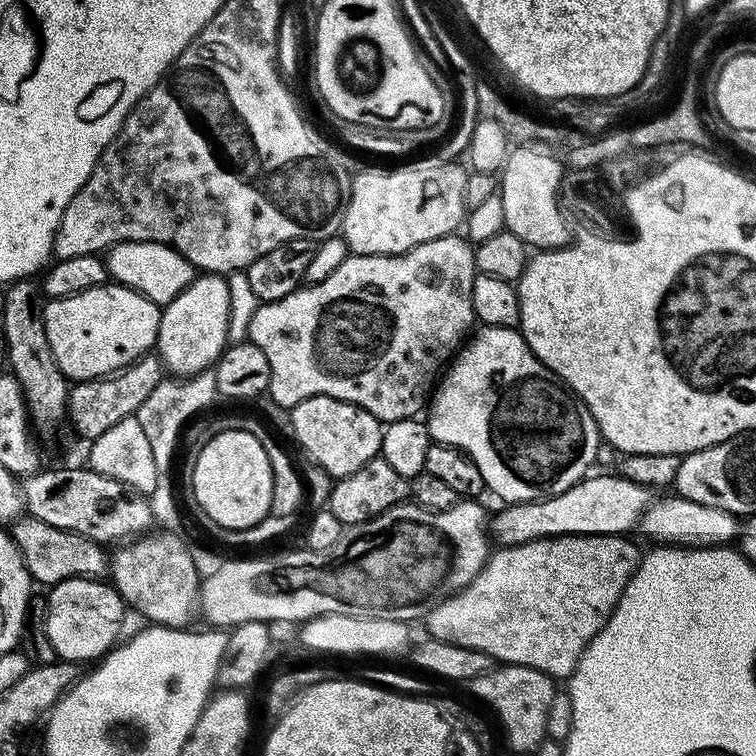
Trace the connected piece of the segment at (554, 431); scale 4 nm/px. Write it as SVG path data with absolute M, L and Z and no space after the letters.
M481 327L467 341L466 346L461 347L455 353L454 359L447 365L446 371L439 377L438 383L430 397L430 403L426 408L426 423L428 434L433 441L438 444L452 444L456 448L462 449L482 470L484 487L490 493L493 492L498 499L504 500L505 505L525 504L537 498L547 498L557 496L566 490L573 488L578 481L585 479L589 475L592 463L596 460L596 455L600 452L602 437L590 410L580 401L579 396L568 387L564 381L558 379L549 368L530 350L530 346L524 341L523 336L515 328L485 328Z

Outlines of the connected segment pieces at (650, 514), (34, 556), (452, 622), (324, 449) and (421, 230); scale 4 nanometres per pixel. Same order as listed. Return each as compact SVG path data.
M669 494L665 500L653 499L644 511L638 525L650 539L656 540L660 546L678 548L723 548L731 545L739 537L741 521L726 510L718 510L718 506L702 506L702 502L690 502L686 498Z
M21 516L11 525L10 535L19 547L29 576L37 585L51 586L60 584L63 580L100 578L109 571L109 553L95 540L66 530L58 530L58 526L50 526L33 516Z
M620 534L546 536L543 540L509 544L497 549L489 555L474 582L427 612L427 635L454 646L482 650L482 654L491 656L501 665L521 664L553 678L571 677L586 646L602 630L602 626L606 626L616 603L631 582L642 559L641 549L636 549L628 538Z
M329 396L306 398L290 410L292 416L292 432L298 443L304 447L304 452L324 472L329 472L332 478L354 474L366 462L380 456L382 422L374 418L364 408L345 400L335 400Z
M463 163L460 164L424 164L421 168L368 168L365 172L356 172L352 178L352 193L350 202L346 206L342 235L348 243L349 253L357 256L397 256L403 252L409 252L414 246L430 242L434 238L451 236L457 231L456 227L463 225L466 220L466 182L468 181L469 169Z

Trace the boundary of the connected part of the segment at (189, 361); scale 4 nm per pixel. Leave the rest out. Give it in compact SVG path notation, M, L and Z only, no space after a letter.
M220 274L197 275L176 295L163 305L160 329L155 351L173 377L187 378L207 372L229 343L228 319L230 318L230 286Z

